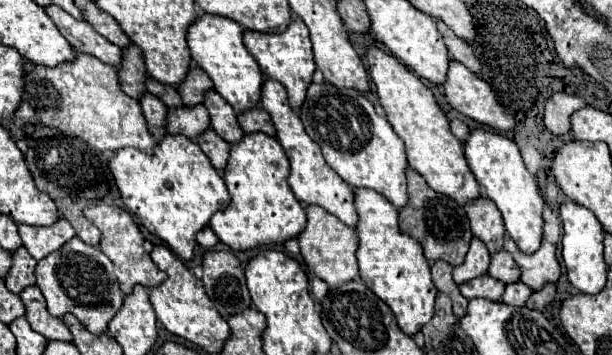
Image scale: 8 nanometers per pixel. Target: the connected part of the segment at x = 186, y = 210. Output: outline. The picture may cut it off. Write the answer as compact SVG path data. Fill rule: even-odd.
M167 134L157 144L155 154L123 148L111 158L109 168L127 210L137 216L149 232L167 242L181 260L193 260L197 232L209 224L209 218L217 210L229 206L229 192L221 174L213 168L201 148L185 136Z

